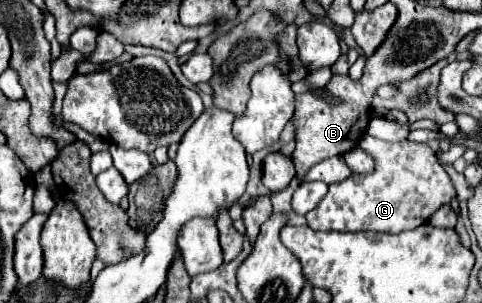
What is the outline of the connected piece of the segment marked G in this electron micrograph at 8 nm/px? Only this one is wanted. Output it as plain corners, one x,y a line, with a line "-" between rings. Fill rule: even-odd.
364,135
359,146
376,161
374,173
350,175
340,183
332,183
328,195
318,203
318,207
306,213
310,229
382,231
396,235
428,223
436,209
456,197
456,189
448,173
426,143
391,143

